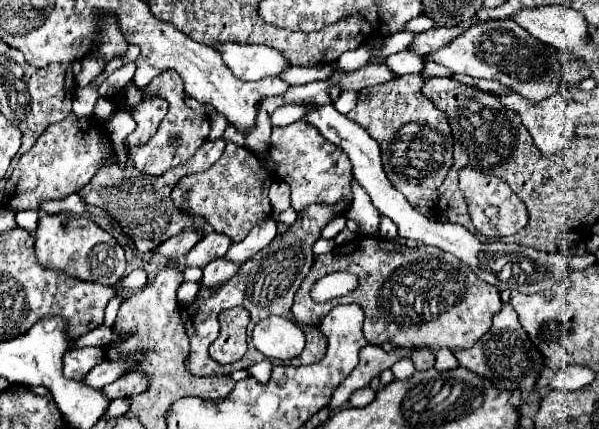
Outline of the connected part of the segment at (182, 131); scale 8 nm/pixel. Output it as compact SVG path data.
M166 72L160 78L154 78L154 82L150 82L146 90L156 92L156 96L162 96L164 100L168 100L170 108L168 108L164 122L160 124L160 130L144 146L132 148L130 158L138 170L148 172L148 174L162 174L164 170L168 170L172 166L184 164L206 142L206 138L208 138L208 114L200 112L200 110L192 110L186 106L184 84L180 82L180 76L176 72Z

